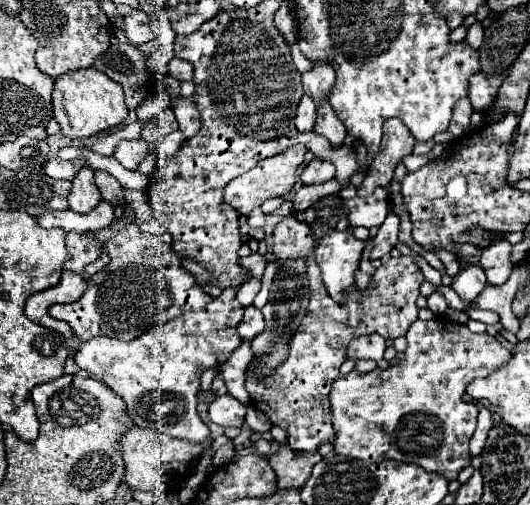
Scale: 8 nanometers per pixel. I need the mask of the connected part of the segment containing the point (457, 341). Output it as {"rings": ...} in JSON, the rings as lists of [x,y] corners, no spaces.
{"rings":[[[437,318],[437,320],[429,320],[429,322],[423,322],[423,320],[417,320],[411,324],[409,332],[407,332],[407,350],[405,350],[405,358],[399,362],[399,364],[393,364],[389,366],[387,370],[371,370],[367,374],[359,374],[359,372],[349,372],[347,376],[339,376],[333,386],[331,386],[331,394],[329,394],[329,402],[331,402],[331,414],[333,414],[333,426],[335,426],[335,440],[333,440],[333,446],[335,446],[335,454],[343,454],[343,456],[349,456],[349,458],[357,458],[357,460],[367,460],[367,462],[383,462],[383,460],[399,460],[403,464],[415,464],[415,466],[421,466],[425,468],[427,472],[437,472],[437,474],[443,474],[447,480],[457,480],[457,474],[469,464],[471,456],[469,456],[469,440],[477,428],[477,406],[473,402],[463,402],[463,394],[465,394],[465,388],[469,386],[471,380],[475,378],[485,378],[489,372],[495,372],[499,370],[499,366],[505,366],[511,358],[509,350],[505,350],[501,346],[501,342],[497,338],[493,338],[491,334],[483,332],[483,334],[473,334],[469,332],[469,328],[465,324],[455,324],[455,322],[449,322],[445,318]]]}

